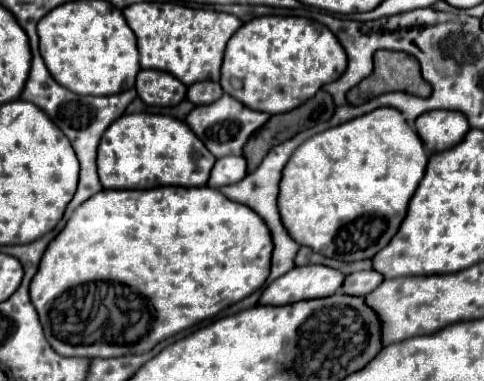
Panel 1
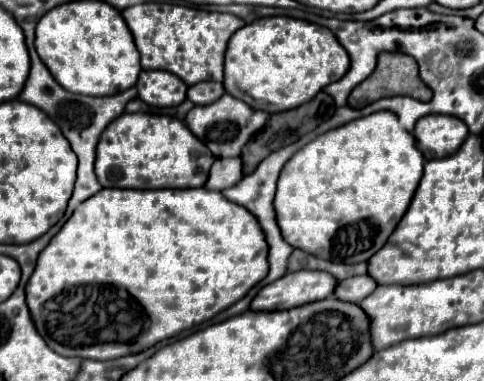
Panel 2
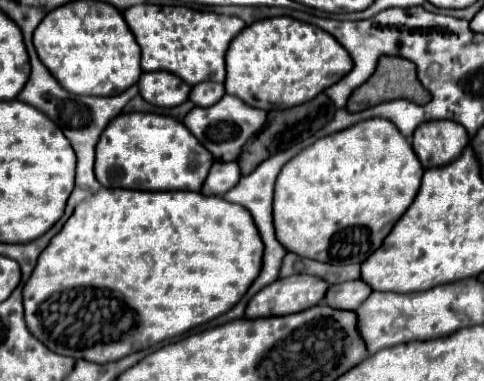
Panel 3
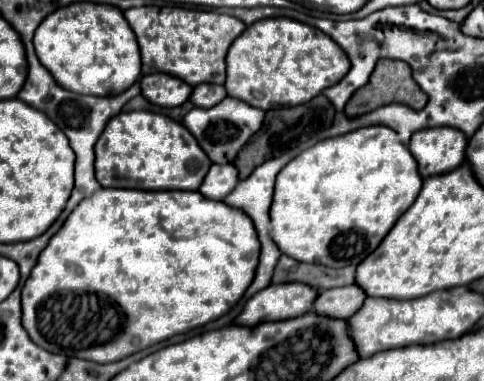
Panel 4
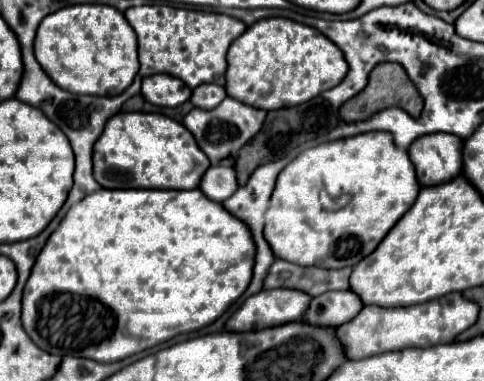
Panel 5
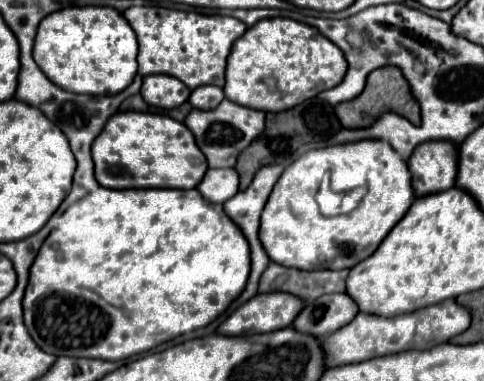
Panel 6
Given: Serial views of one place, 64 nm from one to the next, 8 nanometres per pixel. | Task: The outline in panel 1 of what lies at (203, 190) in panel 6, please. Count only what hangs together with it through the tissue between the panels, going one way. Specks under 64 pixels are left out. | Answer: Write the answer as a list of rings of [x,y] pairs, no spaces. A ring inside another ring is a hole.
[[[224,156],[218,158],[212,172],[208,186],[210,188],[222,188],[228,184],[236,184],[246,176],[246,160],[244,156]]]

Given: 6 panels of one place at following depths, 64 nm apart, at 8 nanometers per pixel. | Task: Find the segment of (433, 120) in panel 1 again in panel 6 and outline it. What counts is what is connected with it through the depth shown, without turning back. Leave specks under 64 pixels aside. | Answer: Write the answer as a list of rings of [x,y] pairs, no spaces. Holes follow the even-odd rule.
[[[420,144],[408,160],[412,174],[414,196],[422,198],[428,194],[438,194],[454,186],[458,172],[458,152],[452,144]]]

